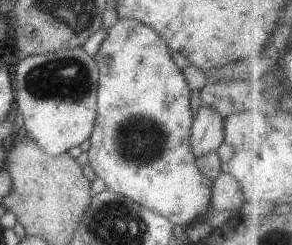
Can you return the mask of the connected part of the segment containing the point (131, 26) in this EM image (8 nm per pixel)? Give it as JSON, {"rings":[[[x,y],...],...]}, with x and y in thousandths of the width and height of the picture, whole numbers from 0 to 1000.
{"rings":[[[411,69],[366,135],[325,224],[339,273],[339,359],[332,473],[298,616],[305,669],[370,776],[548,869],[592,922],[637,931],[658,902],[702,894],[729,788],[729,739],[685,706],[675,641],[651,600],[668,482],[651,437],[654,363],[627,290],[589,245],[592,208],[527,118],[479,86]]]}

